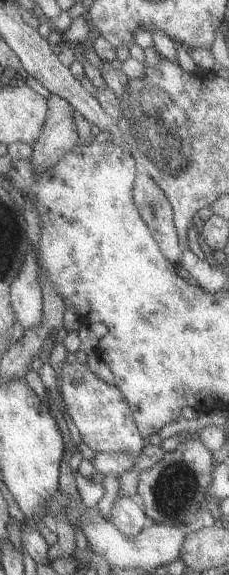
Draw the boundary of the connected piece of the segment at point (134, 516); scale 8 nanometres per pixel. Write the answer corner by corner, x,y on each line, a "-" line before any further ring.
118,495
111,507
111,523
127,537
135,537
143,529
146,517
141,507
127,495

